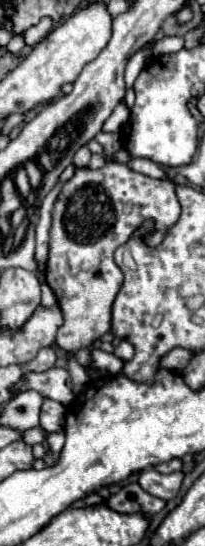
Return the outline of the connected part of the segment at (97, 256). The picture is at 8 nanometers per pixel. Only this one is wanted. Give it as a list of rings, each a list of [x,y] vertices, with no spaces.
[[[107,163],[105,169],[81,167],[63,185],[53,209],[45,269],[47,285],[53,289],[63,311],[63,325],[57,331],[55,345],[73,355],[93,379],[99,377],[99,373],[87,367],[91,343],[111,331],[111,307],[123,285],[123,273],[119,271],[113,253],[149,219],[155,221],[155,229],[145,235],[143,241],[147,247],[157,247],[163,241],[163,235],[177,223],[179,215],[181,207],[173,183],[131,171],[131,167],[123,163]]]

